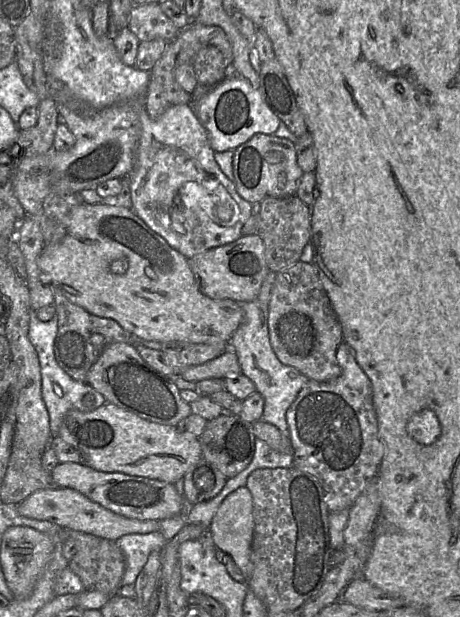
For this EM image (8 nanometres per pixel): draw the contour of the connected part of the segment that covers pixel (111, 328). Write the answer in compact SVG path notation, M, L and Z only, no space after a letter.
M52 286L53 306L58 317L58 331L54 342L54 355L58 365L74 380L87 383L88 372L102 351L110 344L123 342L135 347L143 339L122 328L115 320L90 314L71 303L58 288Z

